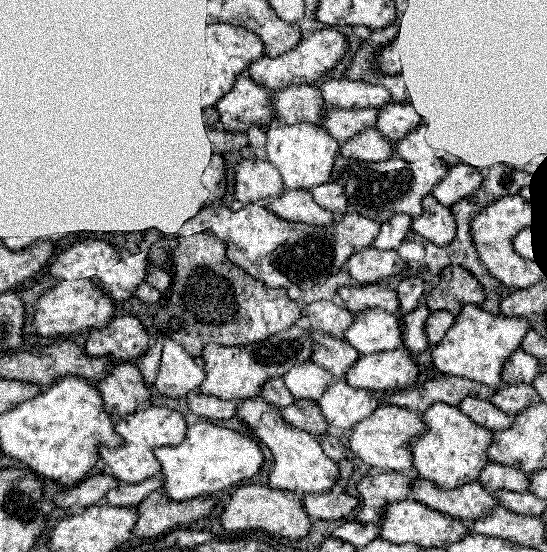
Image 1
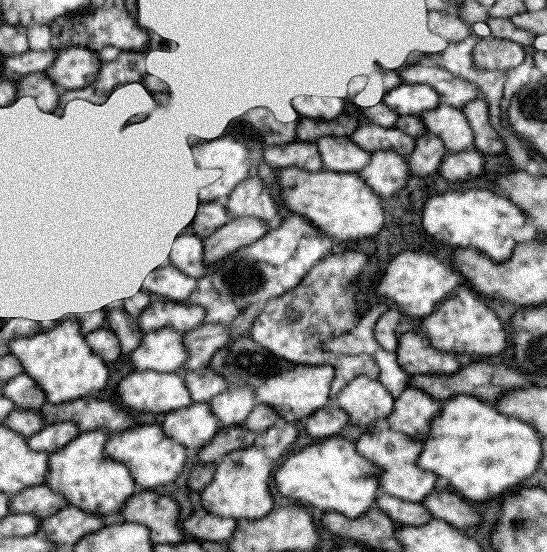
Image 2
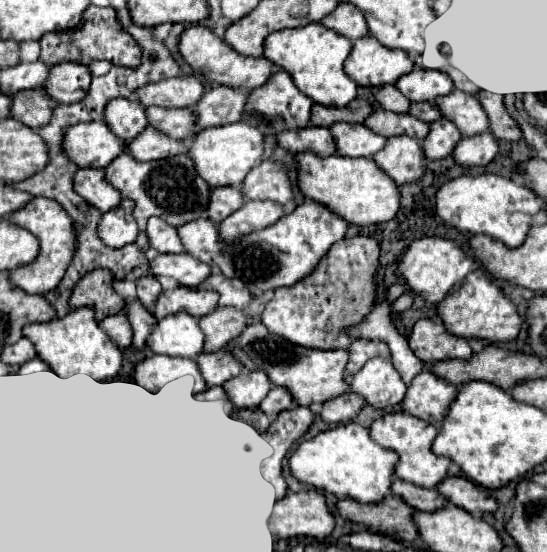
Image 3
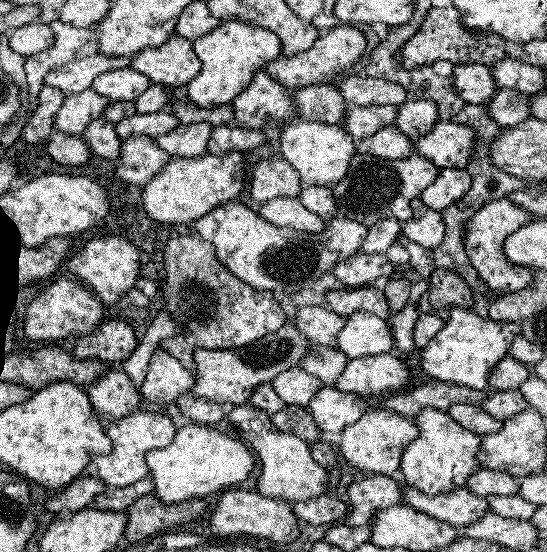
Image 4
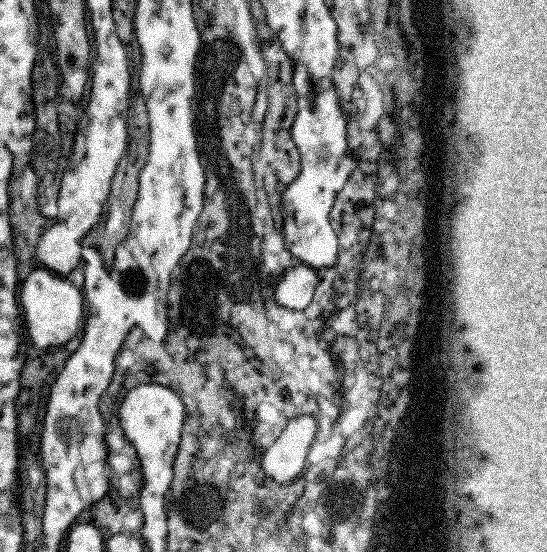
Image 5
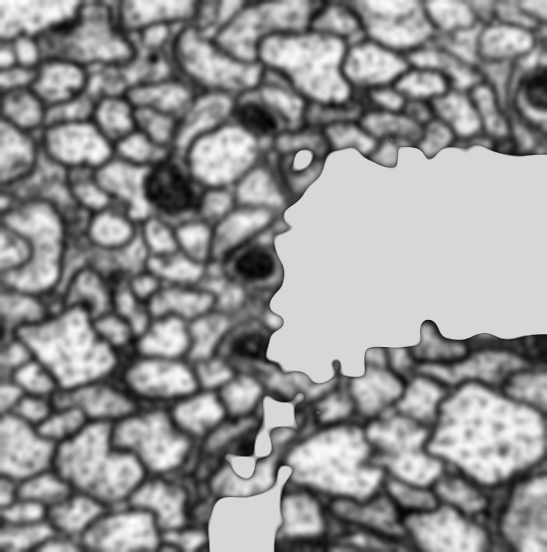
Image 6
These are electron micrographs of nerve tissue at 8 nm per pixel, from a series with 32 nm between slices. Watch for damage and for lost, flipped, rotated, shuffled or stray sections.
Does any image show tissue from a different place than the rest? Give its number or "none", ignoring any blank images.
5

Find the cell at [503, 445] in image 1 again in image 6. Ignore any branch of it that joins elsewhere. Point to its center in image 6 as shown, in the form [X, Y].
[12, 449]

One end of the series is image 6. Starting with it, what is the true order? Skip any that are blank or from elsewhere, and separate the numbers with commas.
6, 2, 3, 4, 1

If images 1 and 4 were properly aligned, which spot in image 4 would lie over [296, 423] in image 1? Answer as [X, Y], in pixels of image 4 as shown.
[282, 427]

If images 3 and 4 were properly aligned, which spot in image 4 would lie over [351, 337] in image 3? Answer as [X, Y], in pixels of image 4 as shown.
[195, 337]

